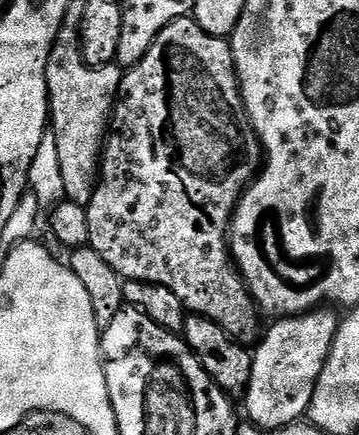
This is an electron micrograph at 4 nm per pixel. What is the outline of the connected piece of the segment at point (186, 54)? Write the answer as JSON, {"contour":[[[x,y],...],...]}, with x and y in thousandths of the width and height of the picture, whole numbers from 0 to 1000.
{"contour":[[[540,37],[499,39],[437,90],[426,90],[426,108],[404,124],[404,136],[382,145],[368,159],[351,161],[343,189],[331,202],[331,218],[320,225],[320,248],[304,280],[304,303],[292,317],[281,377],[276,382],[276,418],[265,423],[259,457],[237,474],[242,501],[248,503],[248,549],[242,563],[326,632],[345,646],[390,646],[393,651],[426,651],[448,660],[471,660],[493,687],[504,687],[510,703],[521,708],[524,722],[546,729],[568,729],[593,743],[604,743],[652,779],[669,789],[710,789],[724,782],[727,754],[721,756],[724,713],[666,621],[655,616],[655,602],[638,570],[638,529],[643,524],[643,499],[655,492],[655,469],[677,453],[691,425],[710,414],[727,386],[727,336],[721,315],[710,308],[710,294],[688,269],[688,251],[677,244],[677,221],[666,207],[666,175],[655,161],[655,138],[643,115],[643,97],[627,85],[596,85],[571,74]]]}

